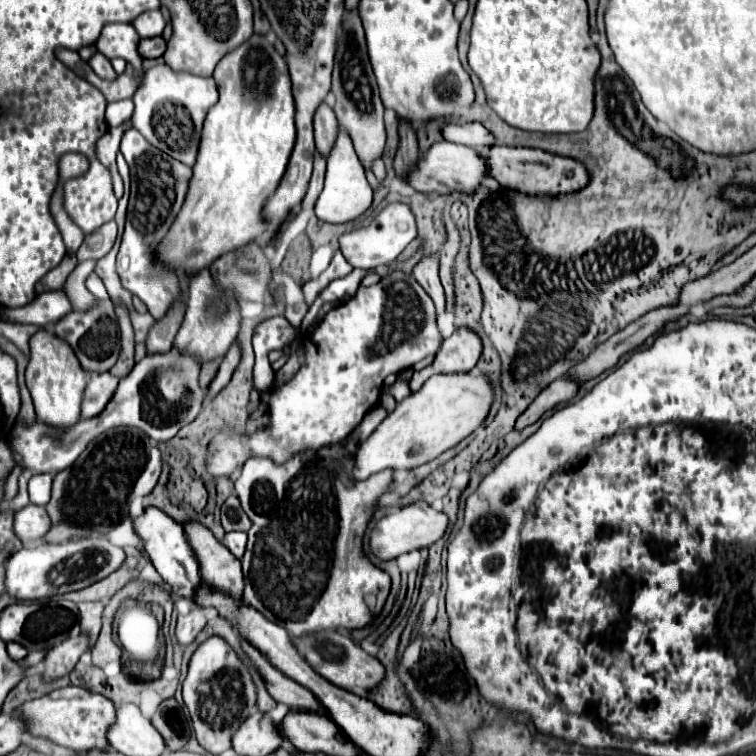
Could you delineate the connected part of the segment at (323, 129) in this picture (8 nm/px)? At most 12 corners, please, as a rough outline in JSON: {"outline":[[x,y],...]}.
{"outline":[[326,103],[314,113],[316,149],[328,155],[338,121]]}

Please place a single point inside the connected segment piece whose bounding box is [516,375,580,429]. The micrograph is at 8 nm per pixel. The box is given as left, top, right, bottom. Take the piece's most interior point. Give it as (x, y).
(563, 389)

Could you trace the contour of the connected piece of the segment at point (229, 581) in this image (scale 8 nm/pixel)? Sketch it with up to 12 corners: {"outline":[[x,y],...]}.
{"outline":[[200,523],[184,531],[202,581],[242,599],[240,561]]}

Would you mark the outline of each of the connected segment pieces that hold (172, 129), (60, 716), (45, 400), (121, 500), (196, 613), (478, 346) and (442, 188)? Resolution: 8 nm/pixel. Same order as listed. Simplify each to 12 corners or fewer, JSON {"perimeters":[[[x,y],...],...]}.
{"perimeters":[[[154,65],[134,93],[134,127],[194,167],[212,77]],[[56,689],[14,711],[28,733],[74,751],[108,747],[114,703]],[[50,331],[30,339],[26,387],[36,417],[80,421],[86,373]],[[106,431],[54,477],[46,543],[108,533],[160,477],[156,443]],[[198,607],[180,615],[176,639],[188,647],[204,629],[206,619]],[[466,327],[442,341],[434,361],[414,371],[410,391],[432,375],[470,371],[482,353]],[[438,141],[404,181],[420,193],[474,191],[484,155]]]}

